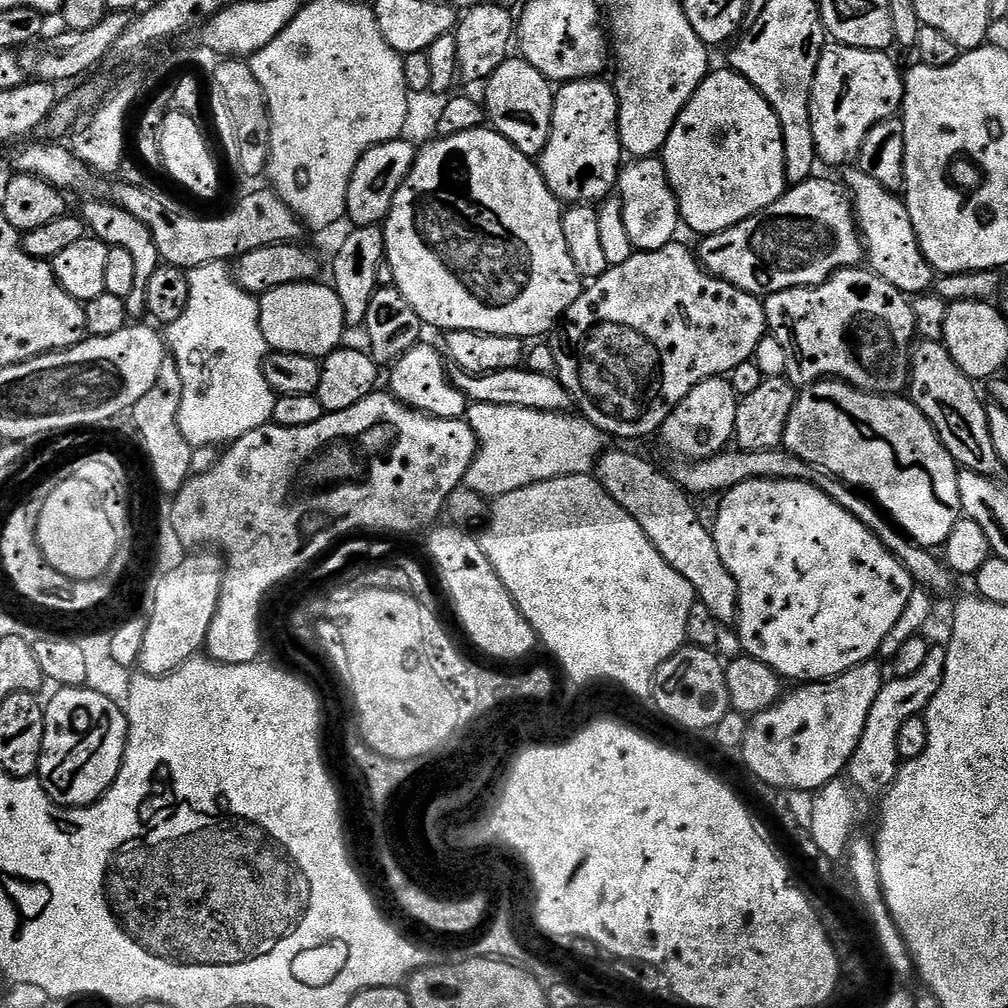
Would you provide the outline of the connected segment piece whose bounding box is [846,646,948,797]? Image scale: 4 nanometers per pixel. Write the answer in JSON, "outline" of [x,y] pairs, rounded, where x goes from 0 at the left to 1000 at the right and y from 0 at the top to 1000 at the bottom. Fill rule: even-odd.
{"outline":[[[922,642],[919,657],[915,657],[912,665],[907,665],[907,669],[902,671],[882,674],[873,682],[871,692],[867,692],[867,700],[863,700],[863,712],[859,712],[859,724],[855,724],[855,732],[839,763],[840,773],[846,779],[849,777],[855,785],[872,791],[887,776],[895,757],[891,748],[891,724],[895,724],[899,712],[914,709],[927,688],[931,688],[931,681],[935,681],[935,669],[938,665],[939,648],[939,642]]]}

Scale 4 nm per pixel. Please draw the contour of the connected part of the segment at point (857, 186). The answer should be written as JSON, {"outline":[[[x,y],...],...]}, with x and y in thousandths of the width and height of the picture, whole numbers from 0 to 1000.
{"outline":[[[846,169],[835,178],[835,183],[843,191],[849,212],[849,225],[857,240],[859,262],[864,269],[871,271],[883,284],[896,290],[902,296],[909,296],[912,290],[926,285],[927,267],[915,252],[911,236],[907,232],[907,220],[903,220],[901,206],[890,191],[879,188],[863,177],[863,173]]]}

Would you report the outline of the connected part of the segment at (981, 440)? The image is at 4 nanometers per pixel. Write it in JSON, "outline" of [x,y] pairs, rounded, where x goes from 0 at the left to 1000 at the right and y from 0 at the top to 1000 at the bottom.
{"outline":[[[932,336],[915,337],[905,347],[905,400],[925,420],[925,426],[953,465],[985,474],[995,473],[998,462],[986,447],[980,422],[980,406],[977,398],[972,398],[968,390],[969,382],[949,363],[946,355],[942,355],[939,345]]]}

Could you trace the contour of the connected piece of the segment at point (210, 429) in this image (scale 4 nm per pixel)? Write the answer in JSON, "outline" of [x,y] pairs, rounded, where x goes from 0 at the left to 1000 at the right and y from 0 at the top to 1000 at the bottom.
{"outline":[[[208,260],[204,264],[189,267],[187,270],[187,279],[188,280],[188,300],[185,300],[185,309],[182,310],[181,315],[177,315],[177,319],[168,321],[165,325],[166,344],[169,346],[169,351],[177,359],[177,368],[181,370],[181,407],[177,407],[177,423],[181,423],[181,435],[185,435],[185,438],[188,438],[191,444],[199,444],[209,440],[225,442],[231,437],[262,424],[269,418],[272,411],[272,399],[275,392],[270,388],[268,379],[264,379],[262,374],[262,355],[268,346],[258,326],[258,300],[251,291],[244,290],[239,286],[238,281],[232,276],[231,267],[222,260]]]}

